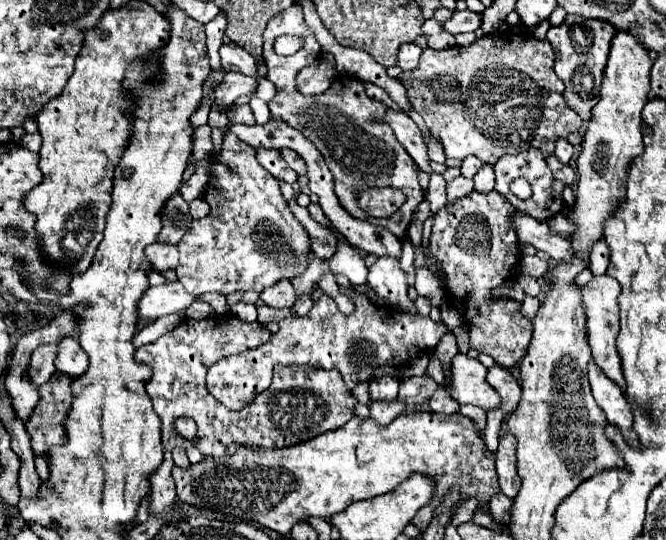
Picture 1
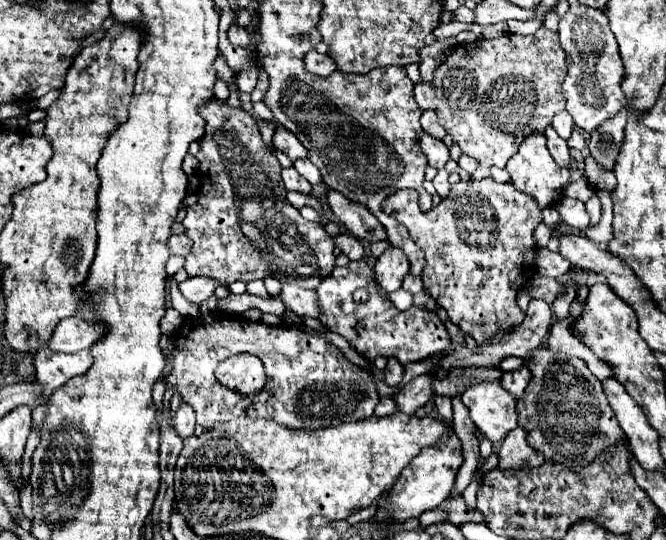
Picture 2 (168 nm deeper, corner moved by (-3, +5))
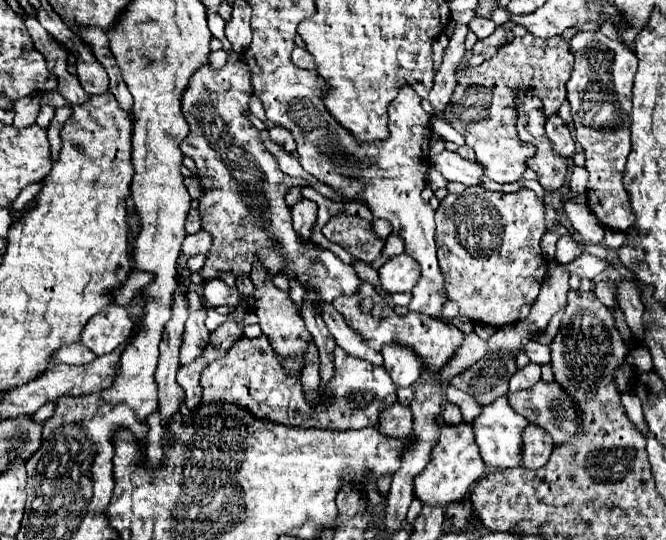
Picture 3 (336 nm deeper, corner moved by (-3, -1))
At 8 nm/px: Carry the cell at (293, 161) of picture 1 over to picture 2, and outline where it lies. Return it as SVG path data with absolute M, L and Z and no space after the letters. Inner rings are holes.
M282 126L276 128L272 144L274 144L276 150L284 152L292 162L296 162L296 160L306 160L306 158L308 158L308 150L304 150L302 142L300 142L292 132L284 130Z

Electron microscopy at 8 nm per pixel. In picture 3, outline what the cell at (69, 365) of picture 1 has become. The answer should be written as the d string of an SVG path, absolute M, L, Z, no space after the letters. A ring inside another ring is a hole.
M68 344L60 352L56 352L56 362L54 364L90 364L96 358L92 350L88 350L84 344Z

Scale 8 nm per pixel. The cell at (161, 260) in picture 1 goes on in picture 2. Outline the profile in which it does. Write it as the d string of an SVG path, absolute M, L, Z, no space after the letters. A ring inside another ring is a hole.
M172 234L172 236L168 238L168 248L170 248L170 252L176 254L176 256L186 256L188 250L192 248L192 244L188 242L188 238L186 238L184 234L180 234L180 236Z

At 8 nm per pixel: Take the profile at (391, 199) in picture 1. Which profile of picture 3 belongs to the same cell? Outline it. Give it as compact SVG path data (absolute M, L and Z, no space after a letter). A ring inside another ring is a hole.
M476 186L466 188L462 194L448 194L436 210L436 244L438 262L446 278L448 296L460 306L460 314L490 326L504 326L516 322L520 318L520 308L536 302L548 270L540 250L540 238L544 232L544 202L532 190L504 194Z

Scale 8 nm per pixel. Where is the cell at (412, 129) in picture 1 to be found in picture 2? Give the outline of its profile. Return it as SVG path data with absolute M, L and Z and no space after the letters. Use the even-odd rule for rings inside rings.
M422 132L420 138L418 138L418 144L420 144L420 150L422 154L428 158L428 164L436 170L444 168L444 164L450 160L450 152L448 152L448 146L444 142L438 142L434 136L430 136L428 132Z

